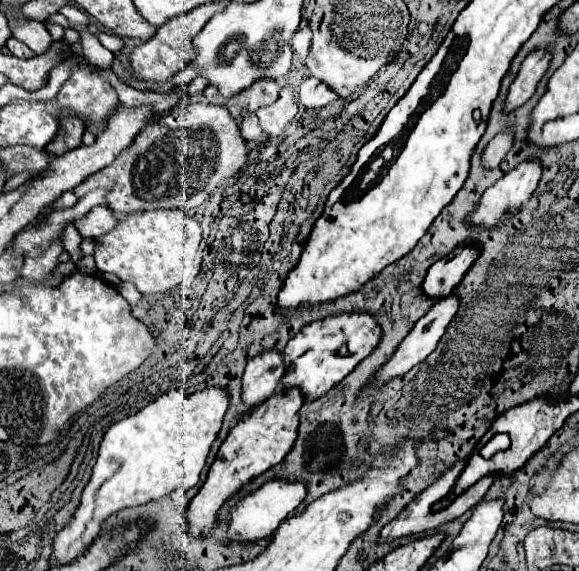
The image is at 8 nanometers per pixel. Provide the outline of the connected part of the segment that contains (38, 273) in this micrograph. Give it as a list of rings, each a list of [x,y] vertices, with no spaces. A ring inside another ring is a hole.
[[[54,242],[52,248],[44,250],[42,256],[38,256],[38,258],[26,258],[24,270],[22,270],[22,278],[34,280],[34,282],[42,282],[58,266],[58,254],[62,250],[64,250],[62,242]]]

